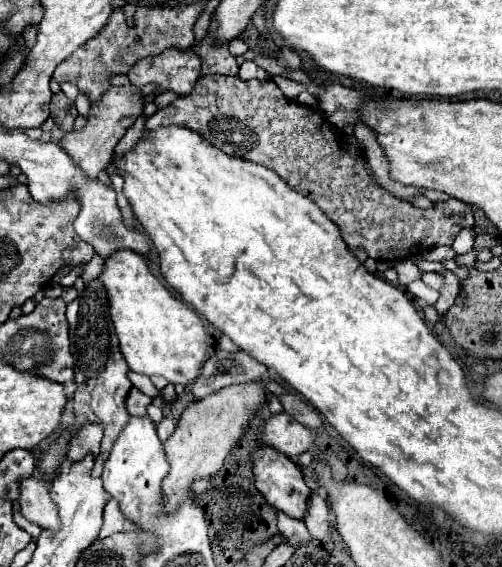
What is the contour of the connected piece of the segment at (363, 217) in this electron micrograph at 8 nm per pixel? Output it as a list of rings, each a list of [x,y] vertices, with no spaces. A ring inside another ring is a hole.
[[[204,76],[200,82],[194,86],[194,90],[186,96],[178,96],[170,106],[158,110],[154,116],[146,120],[144,130],[158,130],[160,126],[186,126],[196,132],[200,132],[204,138],[208,138],[214,146],[224,150],[226,154],[234,154],[244,160],[252,160],[256,164],[264,164],[266,168],[274,170],[280,178],[288,180],[290,188],[300,190],[304,196],[308,196],[312,202],[316,202],[322,212],[334,220],[334,224],[340,228],[344,242],[356,250],[364,248],[370,258],[382,260],[386,264],[392,262],[402,262],[402,260],[414,260],[416,256],[428,254],[436,246],[450,246],[456,238],[456,234],[464,228],[474,226],[472,210],[468,204],[458,202],[454,198],[434,204],[428,210],[418,210],[410,202],[404,202],[378,184],[372,182],[372,178],[366,172],[366,160],[362,158],[352,158],[340,142],[340,136],[326,116],[318,110],[312,110],[308,106],[296,104],[288,98],[284,98],[282,90],[272,82],[272,80],[240,80],[238,76]]]

